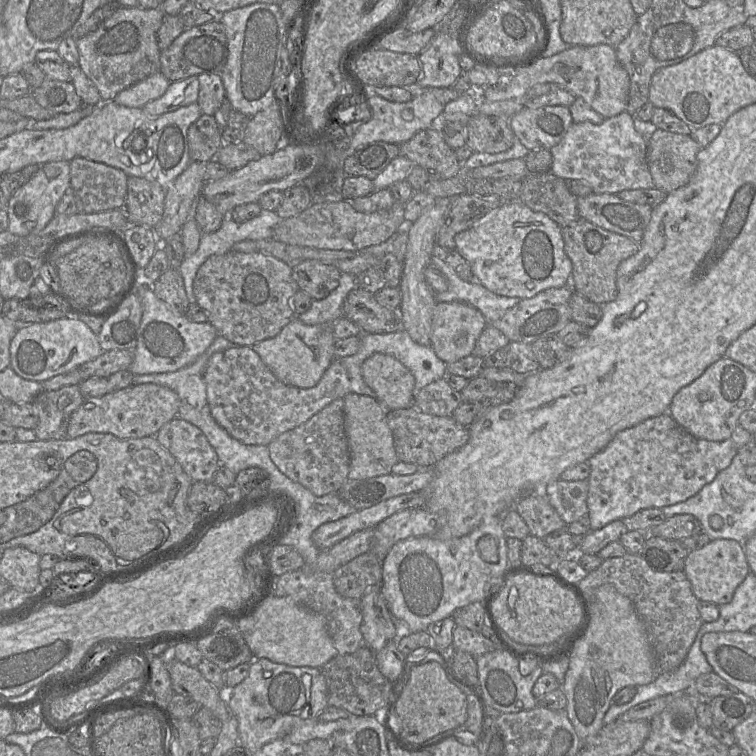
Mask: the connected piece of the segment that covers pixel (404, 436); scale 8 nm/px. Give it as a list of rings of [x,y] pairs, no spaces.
[[[413,405],[408,408],[388,411],[386,414],[388,426],[393,435],[394,447],[398,462],[416,464],[419,468],[433,468],[446,455],[460,449],[469,440],[469,429],[458,423],[453,416],[435,416],[419,411]]]

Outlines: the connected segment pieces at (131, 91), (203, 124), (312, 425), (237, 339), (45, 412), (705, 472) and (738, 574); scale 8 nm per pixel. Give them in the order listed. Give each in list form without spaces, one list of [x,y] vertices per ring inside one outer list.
[[[157,71],[121,91],[113,101],[130,108],[143,108],[148,102],[160,98],[170,83],[160,71]]]
[[[202,114],[188,129],[191,162],[208,162],[223,147],[222,127],[214,115]]]
[[[338,398],[300,426],[288,430],[268,444],[270,458],[288,478],[315,496],[337,491],[348,480],[350,455],[344,430],[344,399]]]
[[[228,251],[224,254],[209,257],[198,269],[193,281],[193,293],[195,302],[205,310],[208,322],[212,324],[218,336],[222,336],[238,346],[252,346],[253,344],[276,336],[284,326],[286,326],[296,315],[290,306],[290,298],[299,290],[297,282],[293,277],[292,267],[285,262],[261,252],[243,253],[238,251]]]
[[[78,384],[42,391],[32,401],[38,416],[34,429],[37,440],[66,439],[69,419],[83,400]]]
[[[668,413],[649,418],[618,432],[603,450],[587,461],[591,469],[587,479],[590,529],[599,530],[613,521],[633,516],[643,509],[662,509],[686,501],[727,468],[736,454],[737,447],[731,439],[724,441],[698,439],[683,429]]]
[[[716,539],[700,549],[689,551],[683,572],[698,600],[720,606],[731,602],[736,589],[750,572],[750,567],[743,543],[731,539]]]

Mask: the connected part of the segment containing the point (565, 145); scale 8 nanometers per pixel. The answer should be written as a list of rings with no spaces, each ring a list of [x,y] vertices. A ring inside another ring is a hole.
[[[626,111],[605,118],[600,124],[573,123],[562,140],[552,148],[550,172],[563,179],[583,180],[595,193],[618,194],[627,189],[654,187],[646,159],[648,141],[634,127],[634,116]]]

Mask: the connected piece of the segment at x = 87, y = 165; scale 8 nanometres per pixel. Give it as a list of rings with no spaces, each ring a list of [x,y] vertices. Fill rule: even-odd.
[[[77,157],[70,161],[70,188],[82,203],[83,213],[124,208],[128,175],[122,170]]]

